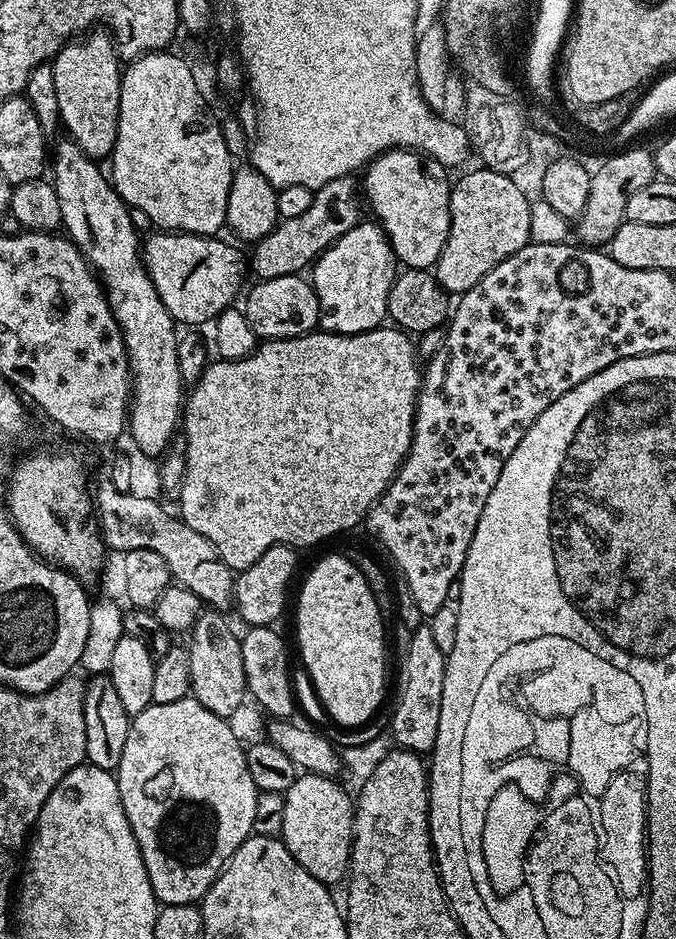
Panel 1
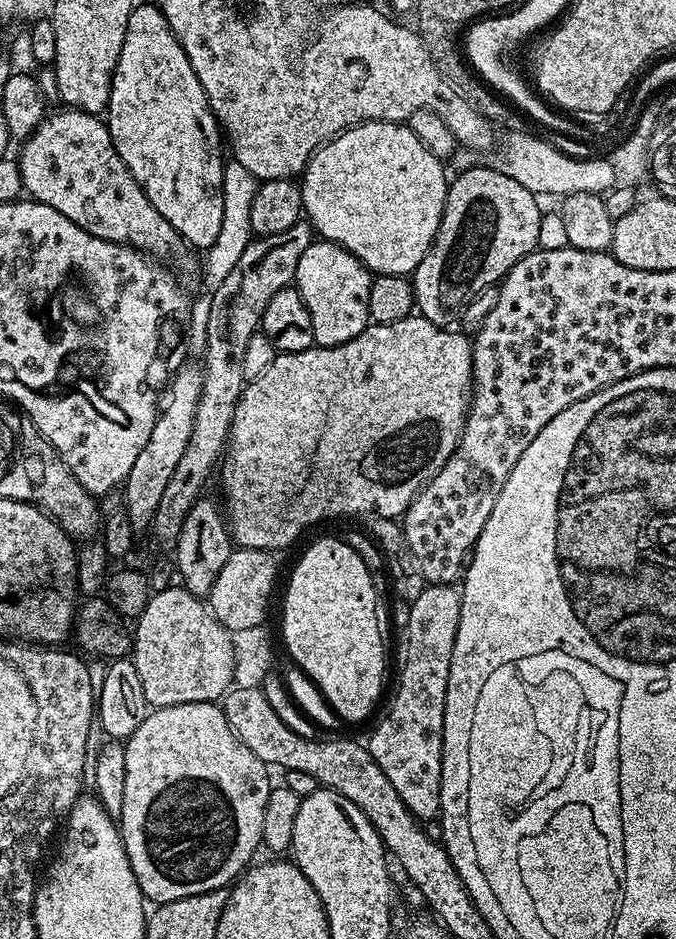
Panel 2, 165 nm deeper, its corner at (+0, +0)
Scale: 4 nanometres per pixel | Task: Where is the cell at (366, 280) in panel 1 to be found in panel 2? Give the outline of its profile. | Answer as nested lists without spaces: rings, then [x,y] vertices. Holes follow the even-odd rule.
[[[319,238],[306,246],[302,258],[298,258],[294,286],[302,302],[306,302],[306,310],[310,310],[310,322],[314,322],[314,338],[319,347],[329,348],[350,342],[350,338],[358,338],[358,334],[368,327],[373,279],[368,267],[342,246]]]

